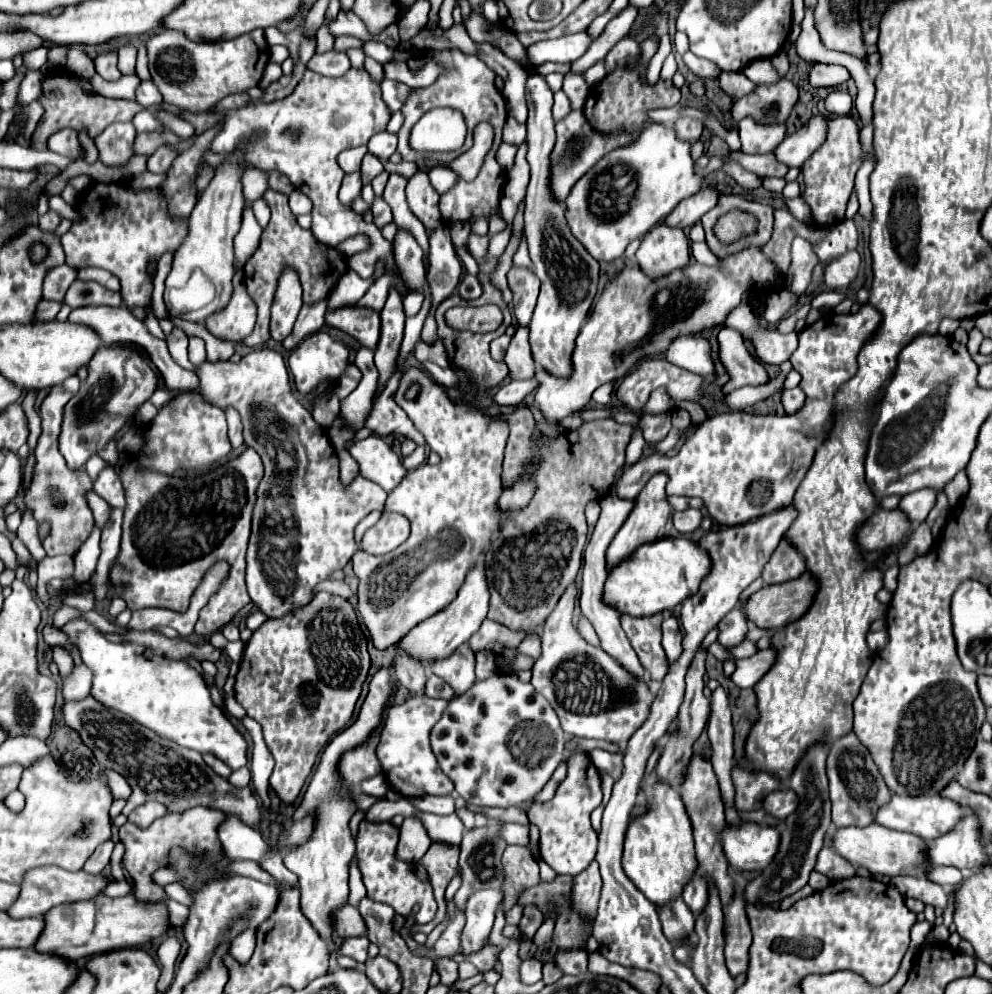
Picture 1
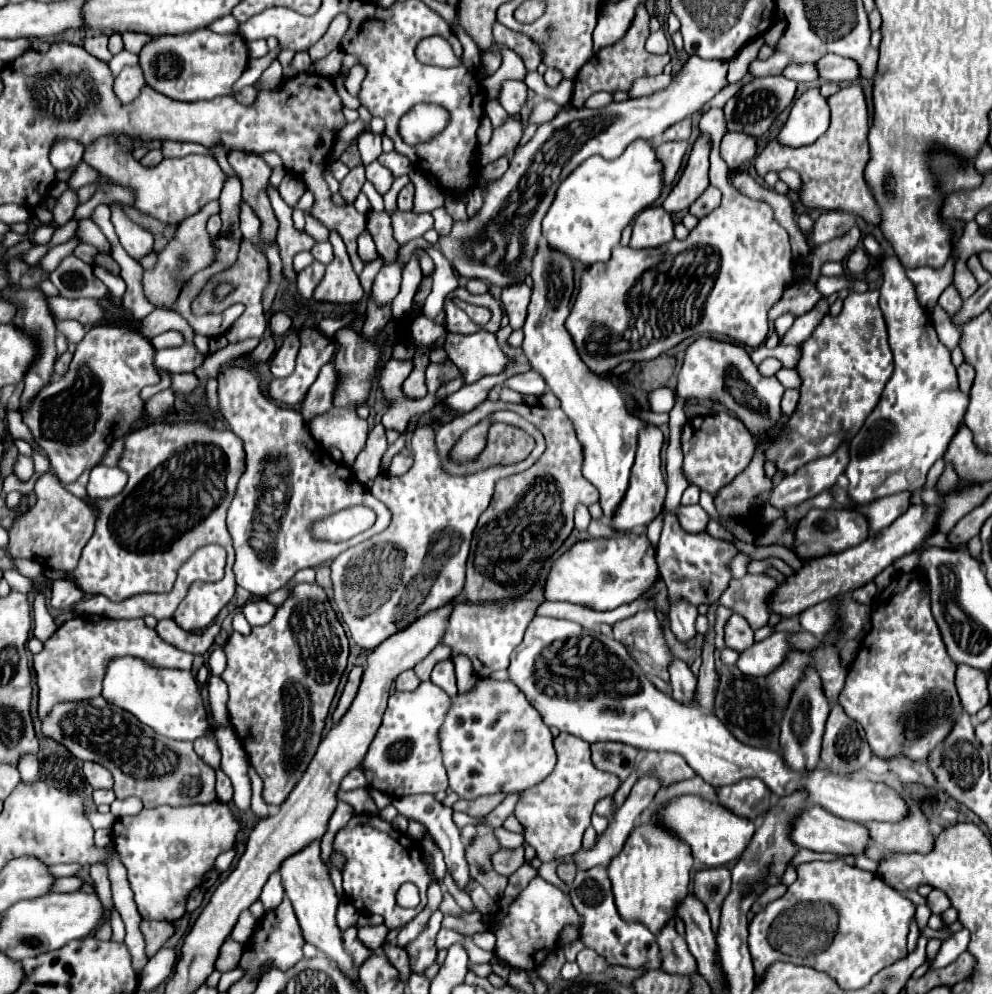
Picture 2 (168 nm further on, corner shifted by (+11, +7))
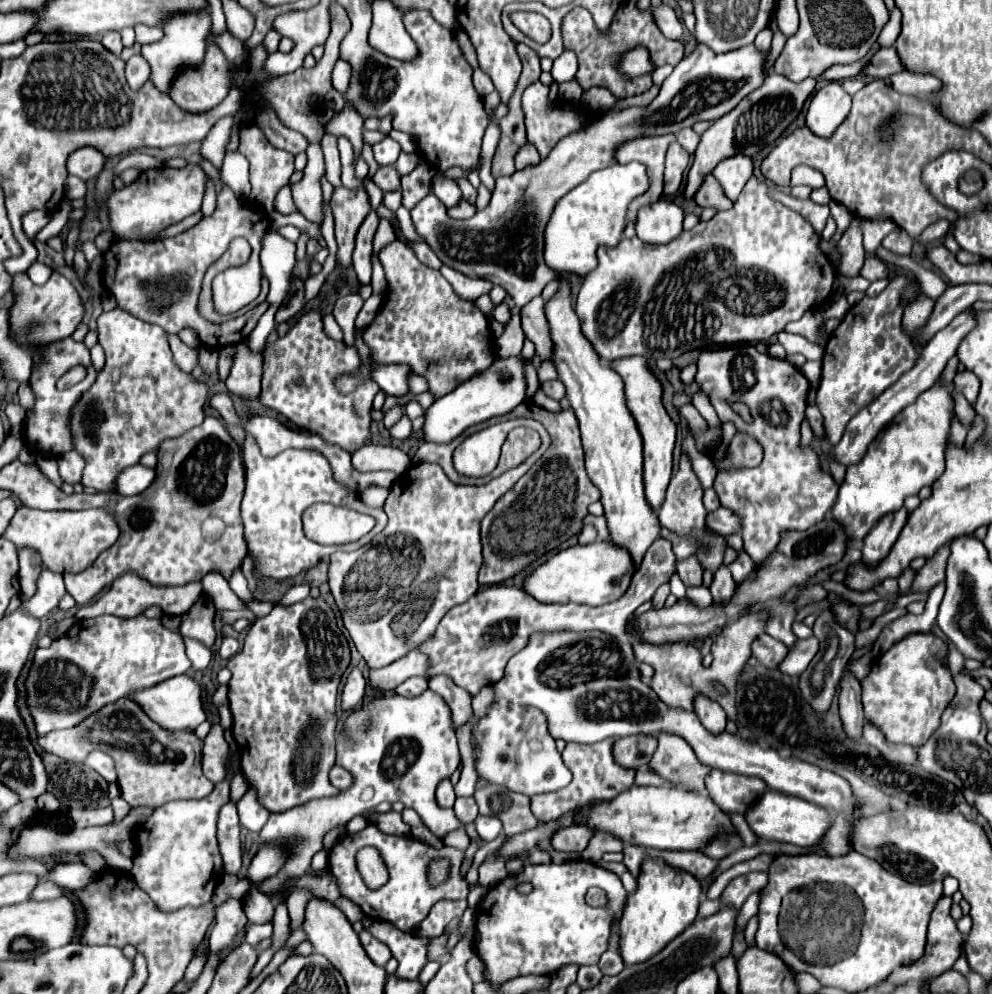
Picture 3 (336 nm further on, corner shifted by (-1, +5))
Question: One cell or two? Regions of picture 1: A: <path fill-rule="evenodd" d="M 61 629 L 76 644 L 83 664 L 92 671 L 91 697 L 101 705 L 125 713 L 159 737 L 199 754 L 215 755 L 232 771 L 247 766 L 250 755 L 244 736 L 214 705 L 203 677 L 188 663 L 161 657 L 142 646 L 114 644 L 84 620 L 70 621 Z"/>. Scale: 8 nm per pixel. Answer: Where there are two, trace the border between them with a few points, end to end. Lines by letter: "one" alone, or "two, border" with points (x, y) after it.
A: one

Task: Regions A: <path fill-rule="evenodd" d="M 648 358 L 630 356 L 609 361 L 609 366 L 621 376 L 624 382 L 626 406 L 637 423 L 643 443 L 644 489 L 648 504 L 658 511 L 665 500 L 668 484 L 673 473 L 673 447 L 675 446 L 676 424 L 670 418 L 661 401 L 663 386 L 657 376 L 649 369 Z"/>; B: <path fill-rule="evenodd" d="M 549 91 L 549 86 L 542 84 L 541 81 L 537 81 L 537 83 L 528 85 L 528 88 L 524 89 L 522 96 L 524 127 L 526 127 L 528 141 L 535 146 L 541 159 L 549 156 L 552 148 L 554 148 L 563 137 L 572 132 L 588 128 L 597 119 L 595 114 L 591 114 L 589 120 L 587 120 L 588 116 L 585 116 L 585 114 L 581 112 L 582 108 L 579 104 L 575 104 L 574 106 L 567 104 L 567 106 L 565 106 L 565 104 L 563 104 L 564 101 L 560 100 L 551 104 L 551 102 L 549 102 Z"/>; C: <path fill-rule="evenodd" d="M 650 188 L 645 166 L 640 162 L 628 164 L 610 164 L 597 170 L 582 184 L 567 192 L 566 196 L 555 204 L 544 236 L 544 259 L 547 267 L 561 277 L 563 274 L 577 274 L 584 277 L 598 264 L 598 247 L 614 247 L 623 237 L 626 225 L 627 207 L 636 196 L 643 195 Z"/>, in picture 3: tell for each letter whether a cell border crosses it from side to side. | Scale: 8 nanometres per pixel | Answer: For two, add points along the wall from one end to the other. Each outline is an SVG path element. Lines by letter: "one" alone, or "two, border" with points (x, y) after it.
A: one
B: one
C: one

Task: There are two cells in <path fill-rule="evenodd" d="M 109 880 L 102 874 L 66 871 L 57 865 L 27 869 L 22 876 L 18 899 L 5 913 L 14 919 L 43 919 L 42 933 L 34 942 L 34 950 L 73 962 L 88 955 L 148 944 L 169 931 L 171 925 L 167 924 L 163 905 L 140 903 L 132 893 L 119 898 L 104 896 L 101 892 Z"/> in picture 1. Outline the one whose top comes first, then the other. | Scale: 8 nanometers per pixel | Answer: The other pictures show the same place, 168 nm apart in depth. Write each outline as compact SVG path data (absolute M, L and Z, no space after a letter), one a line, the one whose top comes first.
M41 865L27 869L22 876L18 899L5 913L14 919L23 919L25 917L42 918L49 909L58 905L96 897L96 895L101 894L104 886L108 885L109 880L102 874L91 875L84 870L66 871L66 869L61 869L57 865Z
M132 893L111 898L98 894L83 901L66 903L49 909L42 916L43 928L33 948L38 953L61 957L65 961L108 953L111 950L148 944L171 928L164 906L140 903Z

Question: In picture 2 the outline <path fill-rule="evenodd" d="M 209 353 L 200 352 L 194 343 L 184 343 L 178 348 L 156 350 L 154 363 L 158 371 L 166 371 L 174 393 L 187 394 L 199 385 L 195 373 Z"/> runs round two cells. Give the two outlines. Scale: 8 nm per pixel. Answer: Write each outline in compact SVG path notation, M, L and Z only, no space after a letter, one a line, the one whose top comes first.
M184 343L178 348L156 350L154 363L158 371L194 373L209 353L200 352L194 343Z
M166 371L167 376L169 376L171 381L171 388L174 393L187 394L191 390L194 390L199 385L199 380L196 373L178 373L178 372L168 372Z

